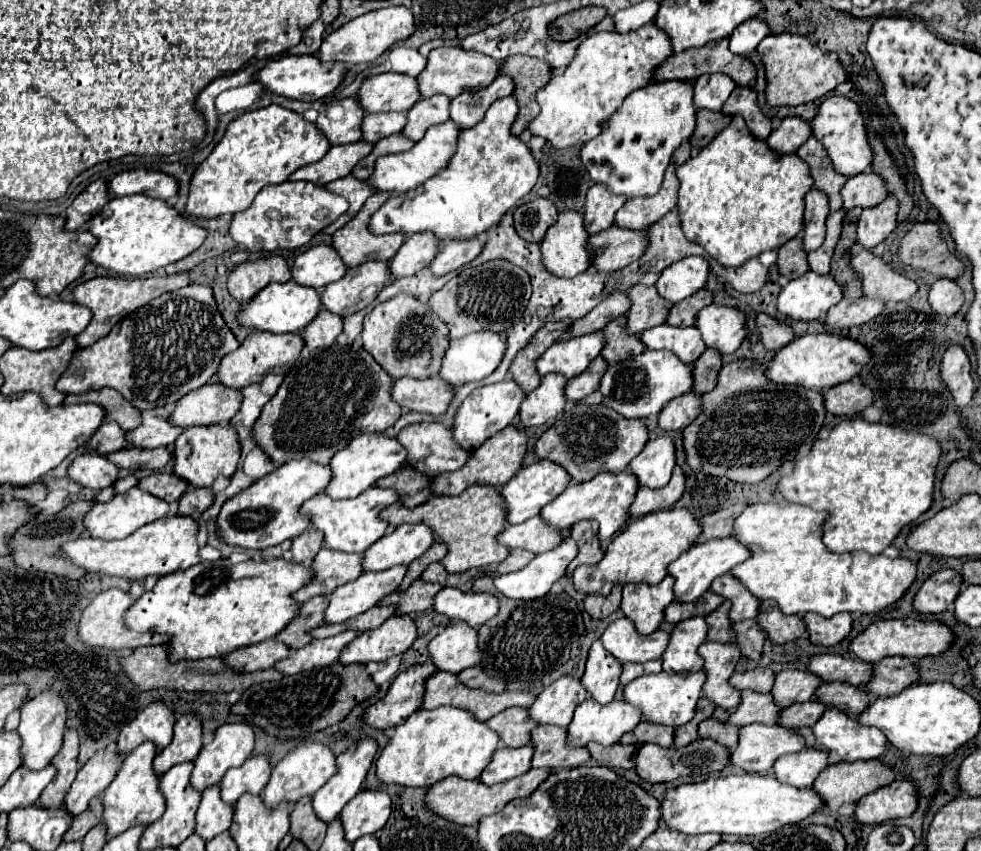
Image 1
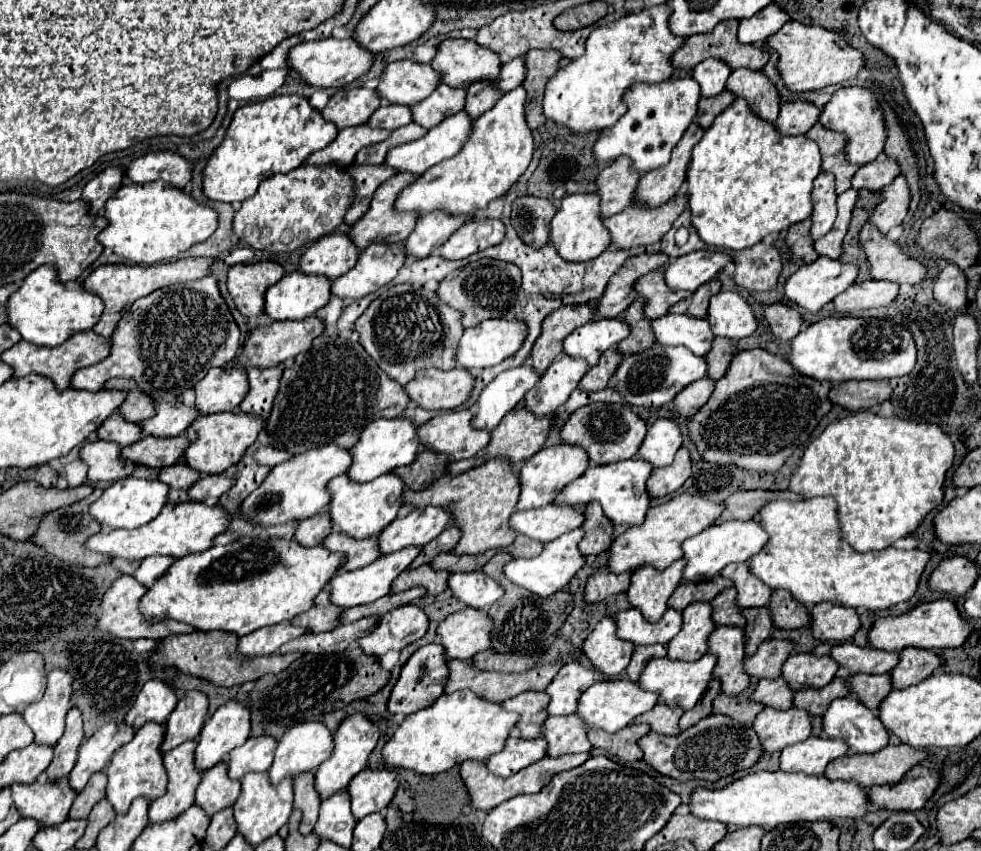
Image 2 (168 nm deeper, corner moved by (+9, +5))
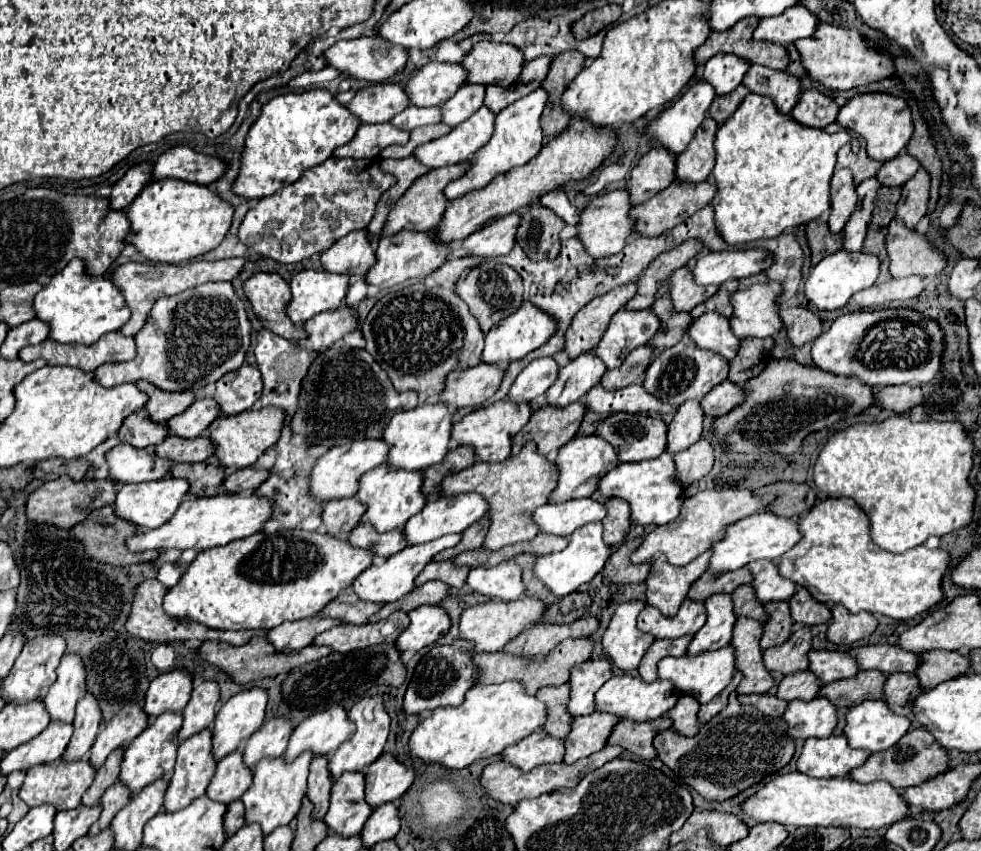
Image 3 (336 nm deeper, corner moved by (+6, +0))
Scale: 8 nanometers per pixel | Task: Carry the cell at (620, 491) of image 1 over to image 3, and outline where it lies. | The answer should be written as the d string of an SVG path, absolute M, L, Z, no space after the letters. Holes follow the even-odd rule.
M662 453L656 459L640 463L620 463L598 481L596 489L602 497L624 499L630 505L630 519L634 525L664 525L678 515L678 507L684 501L684 487L674 473L672 455Z

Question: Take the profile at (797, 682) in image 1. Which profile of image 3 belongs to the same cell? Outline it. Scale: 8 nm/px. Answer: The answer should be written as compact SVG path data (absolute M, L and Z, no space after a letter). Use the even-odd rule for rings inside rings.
M810 651L808 653L810 671L820 679L820 683L832 683L858 673L858 665L852 655L840 651Z

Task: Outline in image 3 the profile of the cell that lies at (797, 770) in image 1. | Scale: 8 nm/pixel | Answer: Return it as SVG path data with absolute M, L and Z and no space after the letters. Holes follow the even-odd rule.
M830 735L826 739L806 739L796 769L808 777L846 777L850 769L860 767L870 753L852 749L844 735Z

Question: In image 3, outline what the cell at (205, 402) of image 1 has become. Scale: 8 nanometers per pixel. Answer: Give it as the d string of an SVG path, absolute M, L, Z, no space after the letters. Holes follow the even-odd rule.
M242 365L238 371L226 373L222 379L218 379L214 401L220 405L222 415L236 415L236 413L242 413L242 411L250 409L258 401L260 393L262 393L262 377L260 377L260 371L256 367Z

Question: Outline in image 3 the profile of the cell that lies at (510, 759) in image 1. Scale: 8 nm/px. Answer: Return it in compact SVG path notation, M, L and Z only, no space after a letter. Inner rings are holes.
M538 729L518 741L514 747L506 747L506 751L502 751L502 761L528 773L542 763L560 763L562 755L564 743Z

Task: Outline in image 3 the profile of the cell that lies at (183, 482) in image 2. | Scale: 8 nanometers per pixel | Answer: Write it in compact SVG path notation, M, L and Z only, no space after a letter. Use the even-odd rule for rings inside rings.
M182 463L172 467L172 477L188 481L190 485L188 495L212 497L220 493L224 469L216 463Z

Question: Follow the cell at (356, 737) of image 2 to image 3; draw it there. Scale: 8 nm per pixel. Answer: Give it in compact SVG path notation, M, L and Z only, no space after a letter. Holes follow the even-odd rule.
M364 697L360 699L348 713L350 721L356 725L356 733L350 741L346 741L342 747L338 747L338 751L330 757L328 761L328 769L332 779L338 779L340 775L354 771L354 773L362 773L370 763L374 763L378 759L378 755L382 755L384 743L388 739L388 731L390 731L390 717L384 711L382 699L380 697Z

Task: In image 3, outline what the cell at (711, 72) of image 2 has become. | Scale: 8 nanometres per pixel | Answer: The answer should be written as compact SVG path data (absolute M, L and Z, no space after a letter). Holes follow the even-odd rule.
M718 53L704 65L704 81L714 87L716 95L728 95L740 85L748 67L750 65L736 55Z

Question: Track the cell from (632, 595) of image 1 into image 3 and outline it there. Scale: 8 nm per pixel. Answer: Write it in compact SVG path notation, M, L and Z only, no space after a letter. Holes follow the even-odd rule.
M710 551L684 567L674 567L662 557L654 559L650 575L646 577L646 603L660 609L664 617L674 617L686 599L690 583L706 571L706 559L710 559Z

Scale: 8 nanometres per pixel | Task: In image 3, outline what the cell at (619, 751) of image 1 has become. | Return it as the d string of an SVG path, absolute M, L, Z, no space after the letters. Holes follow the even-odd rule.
M668 717L654 719L654 723L626 723L626 719L620 719L608 737L608 745L620 745L624 751L648 761L656 757L652 747L654 735L670 727Z

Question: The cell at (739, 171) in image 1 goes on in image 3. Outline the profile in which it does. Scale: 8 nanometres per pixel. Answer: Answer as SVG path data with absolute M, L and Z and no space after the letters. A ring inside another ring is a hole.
M754 93L746 95L736 113L718 127L714 139L716 165L712 169L712 177L716 181L718 191L712 199L712 207L714 207L714 225L720 237L732 247L748 245L758 239L778 237L788 227L806 225L818 219L824 211L830 209L828 185L836 165L836 153L846 143L852 143L852 147L856 149L856 139L852 139L846 131L828 135L822 129L804 127L794 119L790 119L788 115L780 115L772 99Z

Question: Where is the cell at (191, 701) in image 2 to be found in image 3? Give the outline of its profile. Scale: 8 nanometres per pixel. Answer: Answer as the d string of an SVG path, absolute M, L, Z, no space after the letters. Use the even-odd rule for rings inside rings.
M202 681L198 687L192 689L192 697L182 711L184 723L178 731L178 741L186 741L188 737L208 729L216 717L216 705L220 699L218 685L214 681Z

